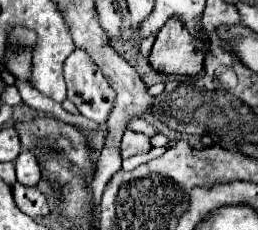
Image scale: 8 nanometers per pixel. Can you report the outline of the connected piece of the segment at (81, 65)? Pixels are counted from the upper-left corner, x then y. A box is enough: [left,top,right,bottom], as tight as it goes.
[65,49,115,123]

